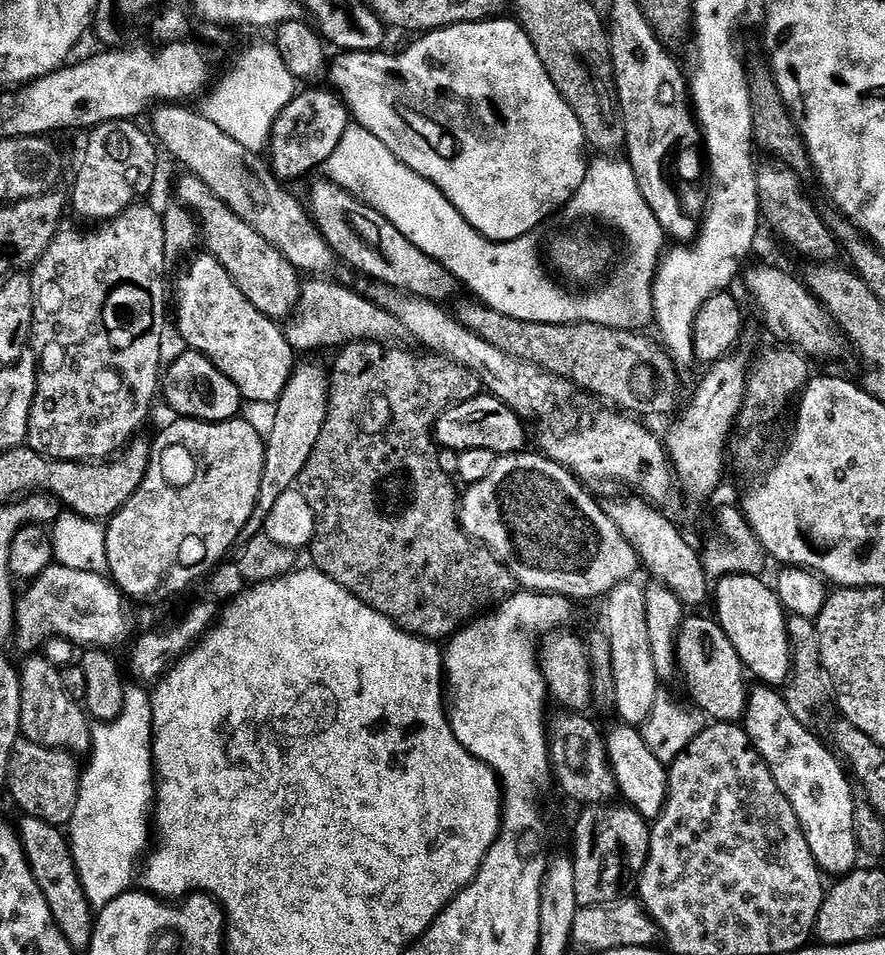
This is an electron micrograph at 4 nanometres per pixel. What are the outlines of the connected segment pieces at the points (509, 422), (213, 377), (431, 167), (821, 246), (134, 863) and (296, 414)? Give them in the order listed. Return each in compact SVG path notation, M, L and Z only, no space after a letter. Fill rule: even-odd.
M489 394L475 396L473 400L467 400L448 408L440 415L440 421L434 429L434 439L441 449L449 448L453 454L459 454L470 450L490 450L500 456L511 456L513 452L525 451L524 434L526 438L526 425L516 416L510 406L503 403L499 397Z
M184 350L184 353L169 368L167 365L166 375L162 380L162 396L168 399L169 406L180 418L206 420L209 424L221 424L224 420L235 420L241 415L242 397L238 386L234 386L234 382L230 382L230 378L226 378L226 374L222 374L222 370L218 370L218 366L214 366L214 362L210 362L210 358L206 358L200 352Z
M489 18L487 20L477 20L475 24L455 24L449 28L439 28L437 32L423 33L400 57L387 56L387 51L379 52L350 52L345 51L343 54L337 55L336 61L334 59L330 64L330 72L332 70L332 84L331 87L335 89L337 93L342 97L344 103L347 104L348 109L351 112L351 119L355 121L361 128L365 128L374 134L375 138L378 138L382 142L382 146L386 146L386 150L390 150L390 154L394 154L400 161L403 162L410 170L414 170L422 178L426 178L430 182L434 182L442 190L442 194L446 194L446 198L450 198L450 202L454 207L462 214L462 218L466 218L466 222L470 222L470 226L474 226L474 230L478 230L488 240L494 240L497 242L503 242L505 240L522 240L525 239L540 223L543 222L547 216L552 216L559 210L563 204L573 203L578 186L582 186L582 178L586 178L586 170L588 169L590 160L589 157L584 157L584 148L586 149L586 141L584 139L584 131L580 125L580 120L574 114L574 110L571 106L564 101L564 95L560 93L560 90L554 86L554 82L543 68L542 62L539 61L538 54L535 53L534 46L531 44L530 38L524 33L523 28L515 19L500 20L501 18Z
M772 166L761 167L756 174L758 184L758 198L760 199L760 215L768 224L793 248L801 252L808 262L832 262L838 256L836 237L831 228L824 222L821 209L816 209L808 201L804 188L800 185L801 177L790 168Z
M129 683L125 690L125 706L122 707L121 716L114 721L108 723L97 723L91 729L92 749L87 757L86 767L83 769L80 778L80 793L78 794L78 802L76 809L72 815L70 825L70 843L72 846L72 856L76 859L76 869L80 875L80 881L84 887L84 893L88 899L88 903L93 909L99 910L107 906L110 902L114 902L114 898L118 898L123 892L129 891L133 887L132 879L137 879L138 869L142 864L142 857L150 848L150 813L154 808L154 761L152 758L152 698L149 689L143 683Z
M301 363L293 371L286 390L274 405L276 421L272 424L272 433L267 433L264 451L264 474L260 487L260 499L271 502L282 498L282 494L293 491L299 481L306 462L310 462L310 454L314 450L314 442L318 442L318 434L322 434L322 426L328 413L329 377L316 364Z

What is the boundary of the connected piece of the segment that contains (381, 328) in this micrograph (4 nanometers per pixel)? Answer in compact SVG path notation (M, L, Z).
M316 278L302 288L298 314L286 324L286 335L292 348L300 354L315 348L332 348L357 342L395 343L398 321L385 308L380 308L367 296L340 284L331 284L331 279Z

